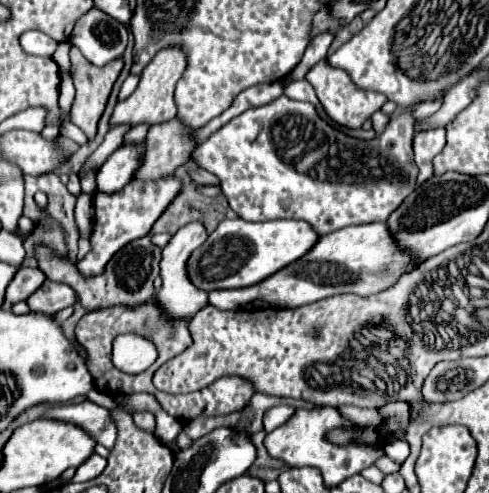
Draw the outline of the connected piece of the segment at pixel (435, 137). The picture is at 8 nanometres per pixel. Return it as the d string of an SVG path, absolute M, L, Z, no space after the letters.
M444 127L431 129L425 133L417 133L413 139L413 151L415 151L415 163L419 167L417 185L425 183L433 175L433 157L443 151L445 147L446 130Z

